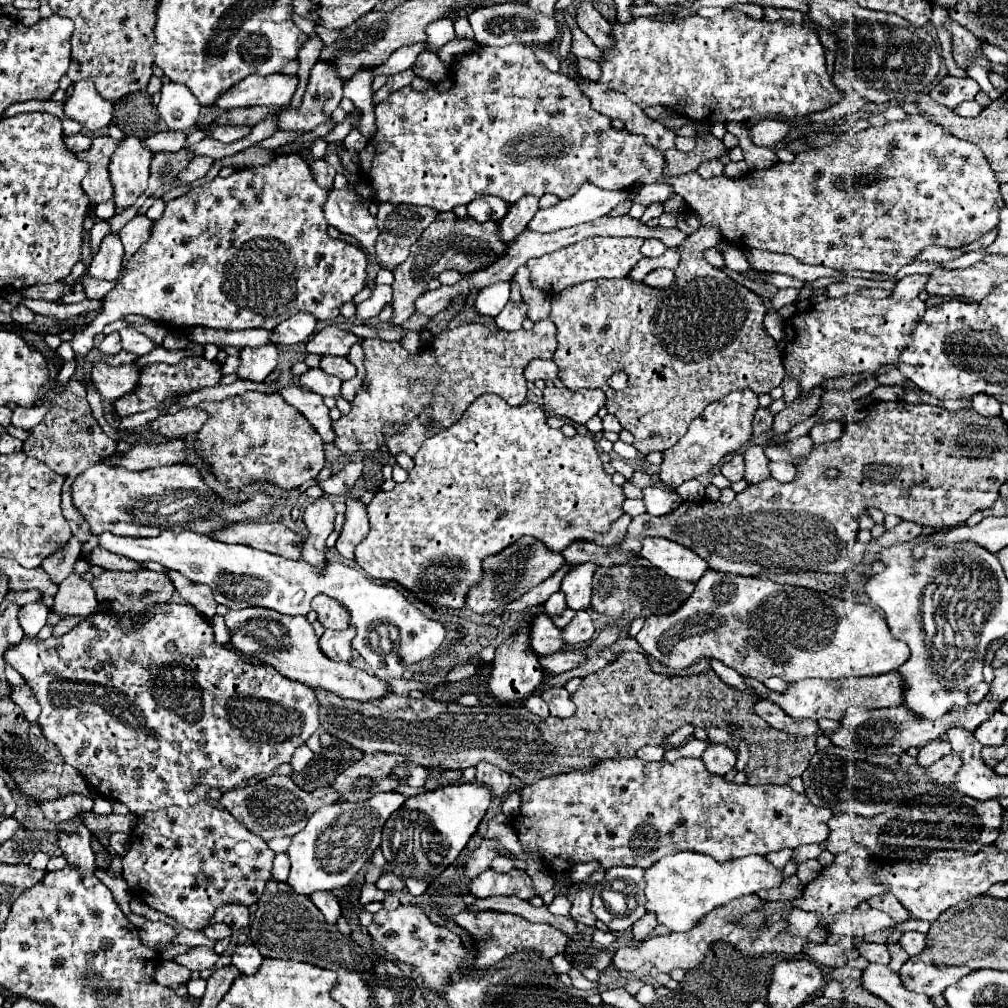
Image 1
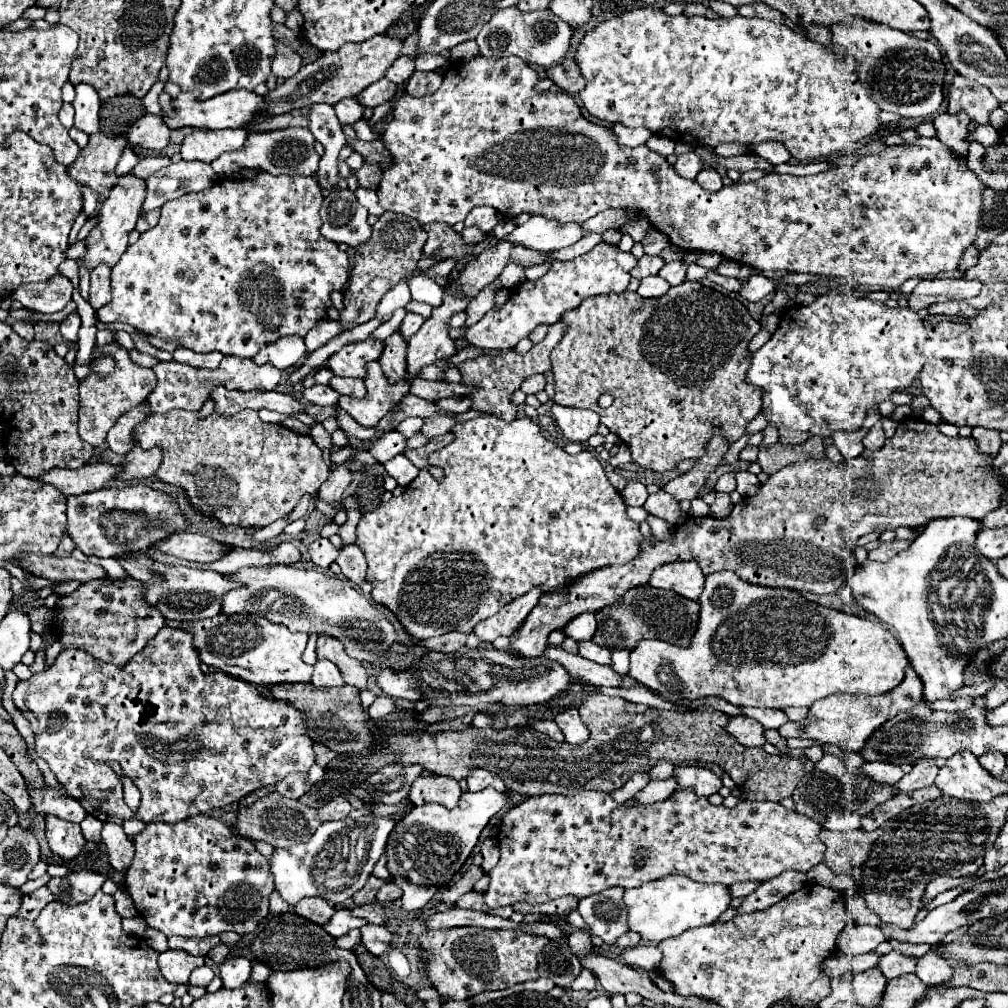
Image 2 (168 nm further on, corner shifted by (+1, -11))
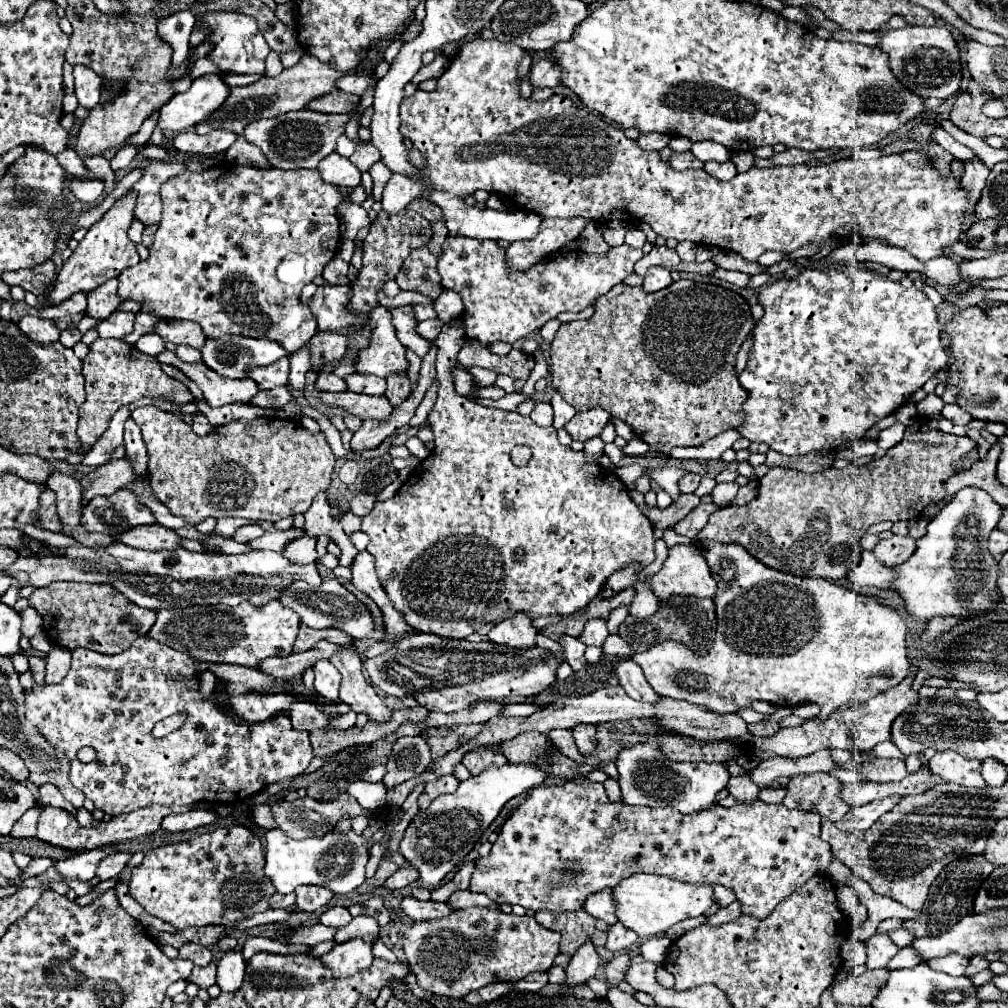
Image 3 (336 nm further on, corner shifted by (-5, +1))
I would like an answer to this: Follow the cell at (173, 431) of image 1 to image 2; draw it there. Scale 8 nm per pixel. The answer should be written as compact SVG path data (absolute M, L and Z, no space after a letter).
M134 439L134 447L126 453L122 467L124 471L118 475L118 479L146 479L158 471L162 463L162 449L152 447L150 451L144 451L138 447L138 441Z

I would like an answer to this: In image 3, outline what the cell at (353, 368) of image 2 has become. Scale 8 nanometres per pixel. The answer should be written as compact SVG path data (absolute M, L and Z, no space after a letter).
M376 305L376 309L370 311L370 321L374 323L376 331L372 331L370 345L358 351L356 371L378 377L388 377L396 371L406 373L410 367L406 359L406 347L396 337L390 311L382 305Z

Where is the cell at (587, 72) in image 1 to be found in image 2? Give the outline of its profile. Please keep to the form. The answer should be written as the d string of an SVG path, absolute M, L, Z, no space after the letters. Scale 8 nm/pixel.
M564 59L562 63L554 65L548 69L550 79L568 95L578 95L578 91L582 91L582 87L586 85L586 79L582 79L582 73L578 71L578 65L574 63L574 59Z

